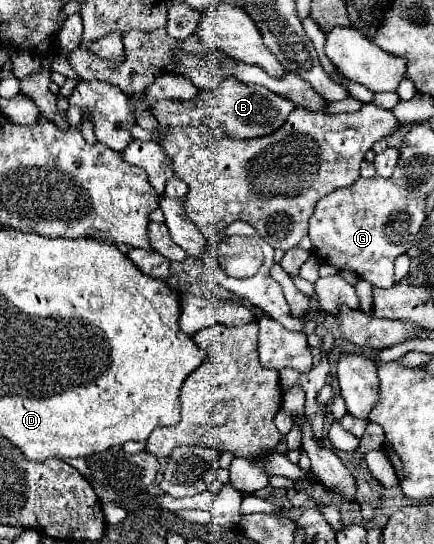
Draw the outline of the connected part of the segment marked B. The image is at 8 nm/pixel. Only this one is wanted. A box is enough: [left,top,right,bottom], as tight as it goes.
[153,78,293,140]

